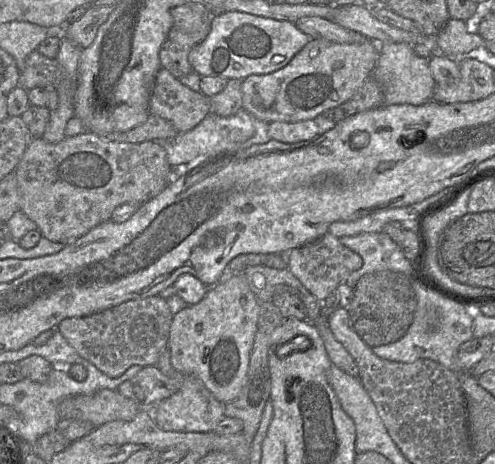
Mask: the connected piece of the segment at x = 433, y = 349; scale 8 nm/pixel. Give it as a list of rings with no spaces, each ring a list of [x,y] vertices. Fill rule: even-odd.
[[[412,280],[417,300],[417,308],[414,321],[407,333],[399,340],[380,346],[372,347],[372,351],[380,358],[389,361],[412,363],[419,359],[430,359],[447,368],[458,371],[457,352],[459,347],[473,339],[474,312],[452,300],[425,288],[418,282]],[[429,308],[436,308],[441,314],[442,324],[437,331],[428,330],[426,324],[426,311]]]

